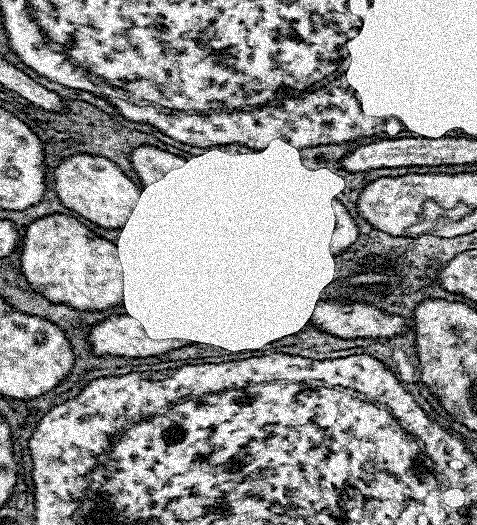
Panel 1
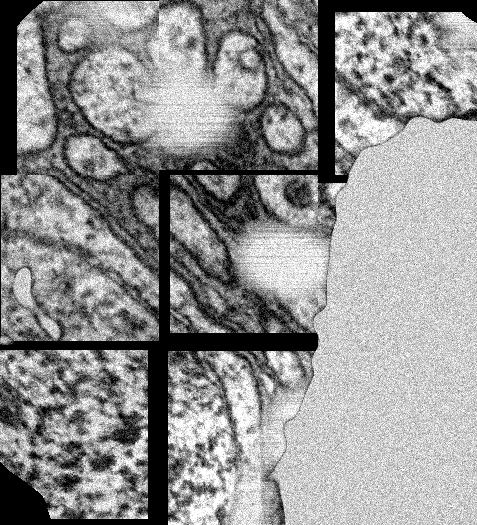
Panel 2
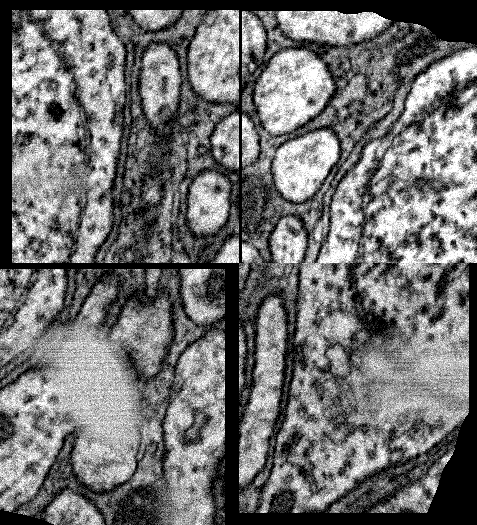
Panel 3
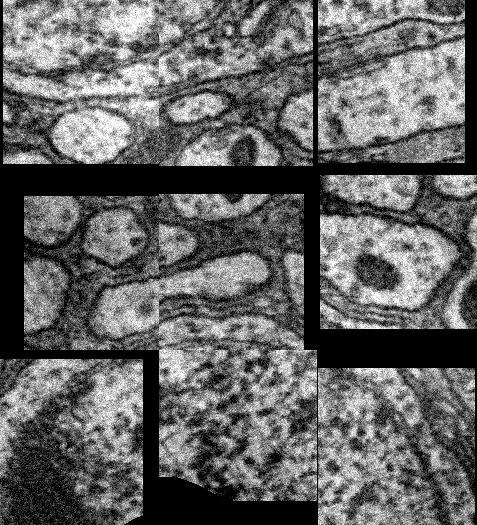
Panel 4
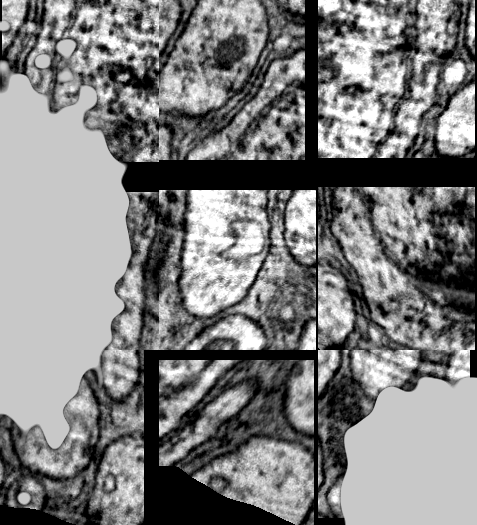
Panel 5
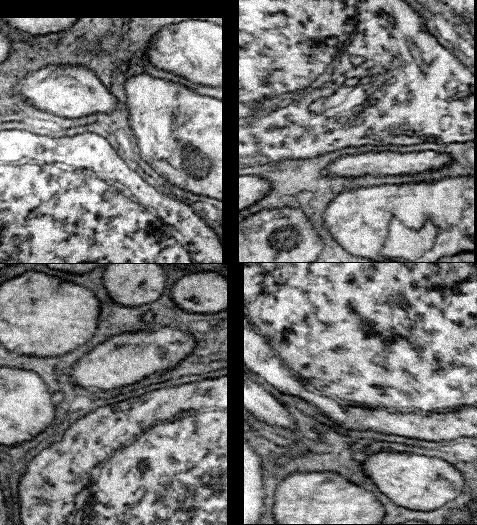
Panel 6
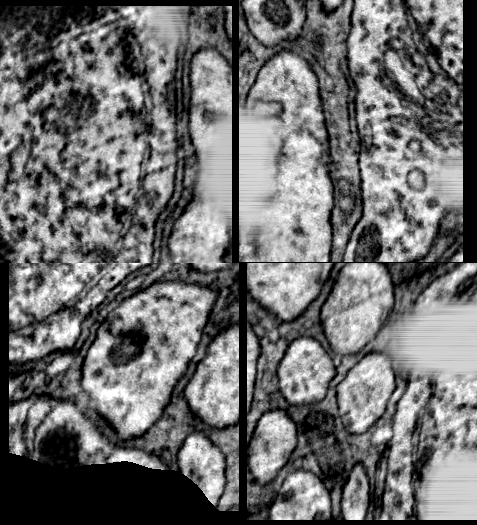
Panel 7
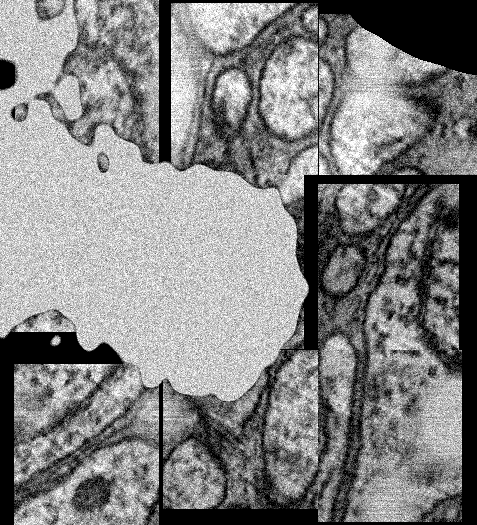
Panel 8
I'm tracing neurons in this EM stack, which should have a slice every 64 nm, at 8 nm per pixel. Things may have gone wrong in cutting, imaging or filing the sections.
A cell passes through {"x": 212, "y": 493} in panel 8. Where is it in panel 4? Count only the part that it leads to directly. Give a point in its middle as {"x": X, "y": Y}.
{"x": 390, "y": 182}

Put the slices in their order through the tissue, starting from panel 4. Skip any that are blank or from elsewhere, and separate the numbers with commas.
4, 7, 5, 6, 1, 3, 2, 8

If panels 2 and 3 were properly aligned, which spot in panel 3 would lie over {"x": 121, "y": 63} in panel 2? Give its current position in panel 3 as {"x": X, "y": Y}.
{"x": 252, "y": 38}

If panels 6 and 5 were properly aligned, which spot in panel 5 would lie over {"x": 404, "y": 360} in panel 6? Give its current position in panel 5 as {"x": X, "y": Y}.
{"x": 344, "y": 90}

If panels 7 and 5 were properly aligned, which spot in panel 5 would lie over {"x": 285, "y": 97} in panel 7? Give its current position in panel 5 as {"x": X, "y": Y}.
{"x": 219, "y": 260}

